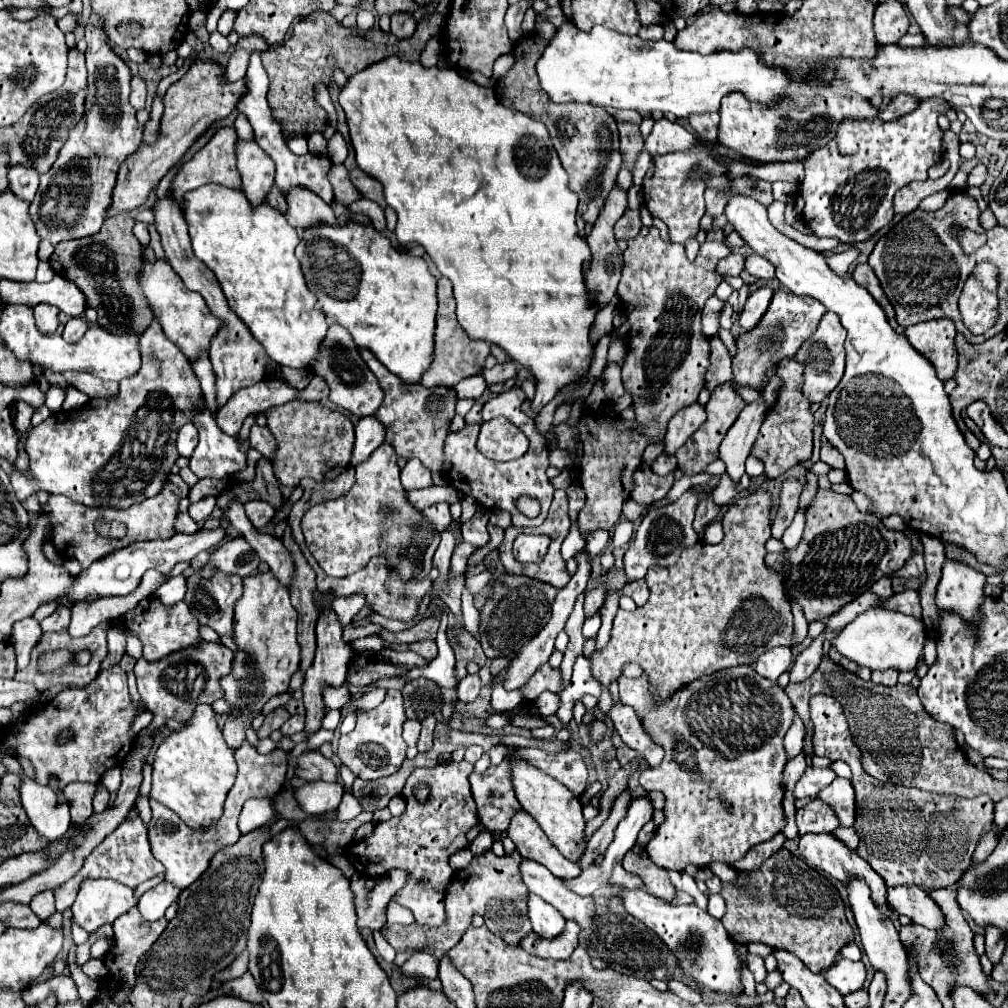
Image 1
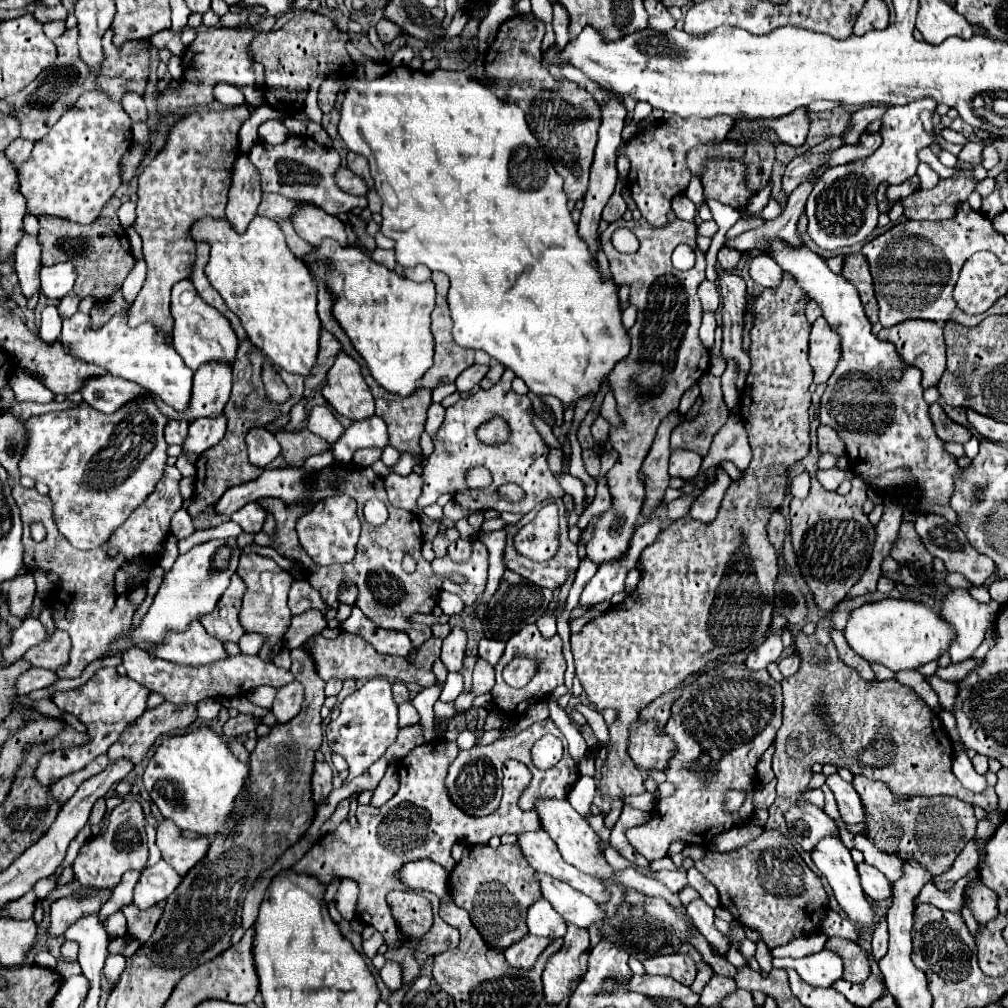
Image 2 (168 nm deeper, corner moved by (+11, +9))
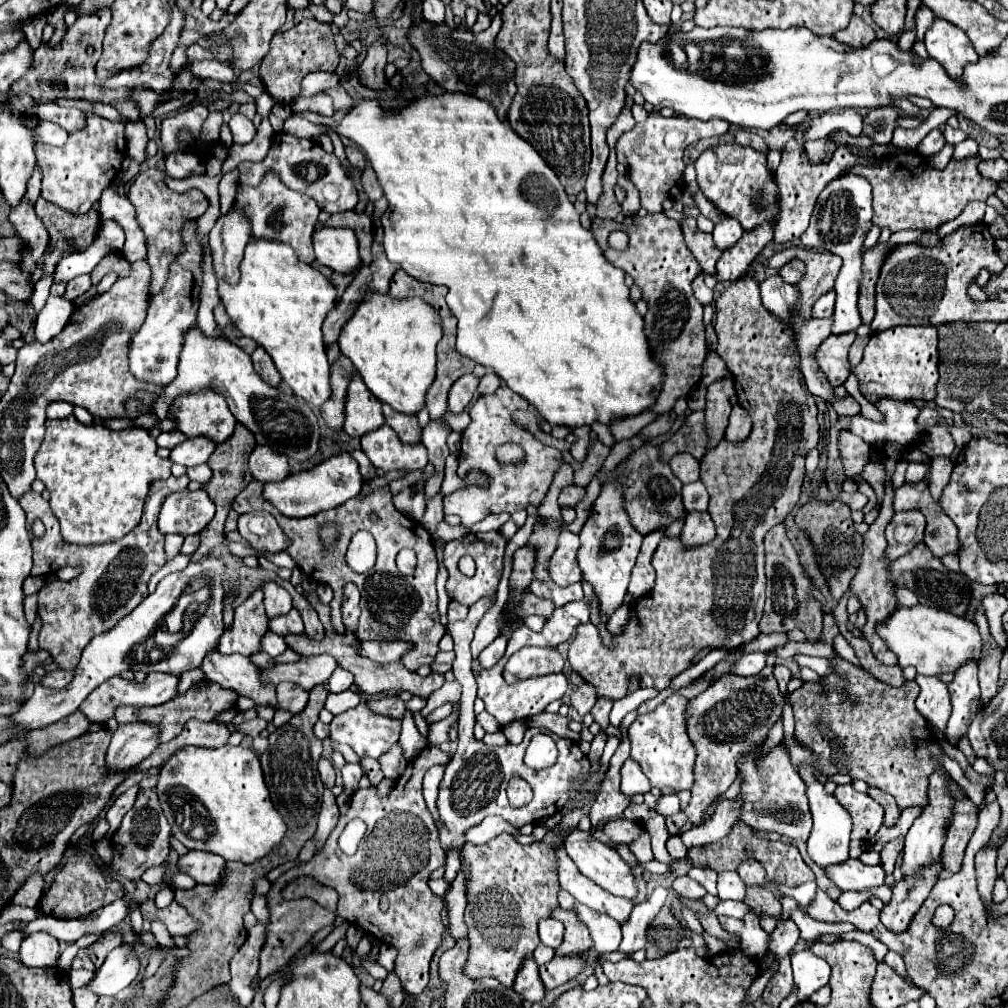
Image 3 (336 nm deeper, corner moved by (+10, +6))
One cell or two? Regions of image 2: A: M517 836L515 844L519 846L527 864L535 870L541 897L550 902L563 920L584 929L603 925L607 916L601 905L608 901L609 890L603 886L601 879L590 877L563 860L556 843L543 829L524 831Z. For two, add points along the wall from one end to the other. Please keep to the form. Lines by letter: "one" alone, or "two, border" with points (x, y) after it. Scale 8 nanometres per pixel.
A: two, border (535, 873), (548, 873), (601, 904)

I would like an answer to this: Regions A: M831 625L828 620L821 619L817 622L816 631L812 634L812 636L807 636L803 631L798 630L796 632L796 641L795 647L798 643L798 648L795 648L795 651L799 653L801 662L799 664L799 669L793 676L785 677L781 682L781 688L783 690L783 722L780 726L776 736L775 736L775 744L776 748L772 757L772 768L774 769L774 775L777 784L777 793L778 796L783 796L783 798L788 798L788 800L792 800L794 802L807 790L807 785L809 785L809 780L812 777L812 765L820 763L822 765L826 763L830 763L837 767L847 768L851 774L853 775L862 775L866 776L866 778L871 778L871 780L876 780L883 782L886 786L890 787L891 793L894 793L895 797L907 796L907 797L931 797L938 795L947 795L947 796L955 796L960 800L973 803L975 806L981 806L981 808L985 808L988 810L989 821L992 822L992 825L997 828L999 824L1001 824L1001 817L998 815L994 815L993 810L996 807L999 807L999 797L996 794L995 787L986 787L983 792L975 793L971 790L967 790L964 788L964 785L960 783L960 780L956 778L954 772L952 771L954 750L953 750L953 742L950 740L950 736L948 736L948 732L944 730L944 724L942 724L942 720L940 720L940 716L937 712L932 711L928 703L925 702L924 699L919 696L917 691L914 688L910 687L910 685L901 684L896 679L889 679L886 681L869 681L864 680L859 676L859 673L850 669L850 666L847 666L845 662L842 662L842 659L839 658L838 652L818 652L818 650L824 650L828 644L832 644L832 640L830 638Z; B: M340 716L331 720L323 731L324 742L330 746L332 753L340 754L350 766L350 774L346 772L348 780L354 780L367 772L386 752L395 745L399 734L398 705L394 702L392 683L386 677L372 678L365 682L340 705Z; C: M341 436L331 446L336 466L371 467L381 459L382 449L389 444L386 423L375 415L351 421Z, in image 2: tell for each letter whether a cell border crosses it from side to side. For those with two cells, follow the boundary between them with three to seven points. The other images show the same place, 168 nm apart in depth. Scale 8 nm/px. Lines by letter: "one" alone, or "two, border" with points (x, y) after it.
A: one
B: one
C: two, border (381, 449), (374, 446), (358, 449), (352, 455), (352, 463)

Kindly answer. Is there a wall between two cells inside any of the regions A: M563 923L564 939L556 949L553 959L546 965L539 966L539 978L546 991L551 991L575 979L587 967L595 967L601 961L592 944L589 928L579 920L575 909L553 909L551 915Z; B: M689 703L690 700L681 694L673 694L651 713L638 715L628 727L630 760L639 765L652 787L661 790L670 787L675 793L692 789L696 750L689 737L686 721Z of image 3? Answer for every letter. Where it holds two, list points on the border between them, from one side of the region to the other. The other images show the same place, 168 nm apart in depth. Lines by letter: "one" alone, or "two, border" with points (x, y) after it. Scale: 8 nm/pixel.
A: two, border (593, 948), (591, 947), (580, 952), (556, 954)
B: one

